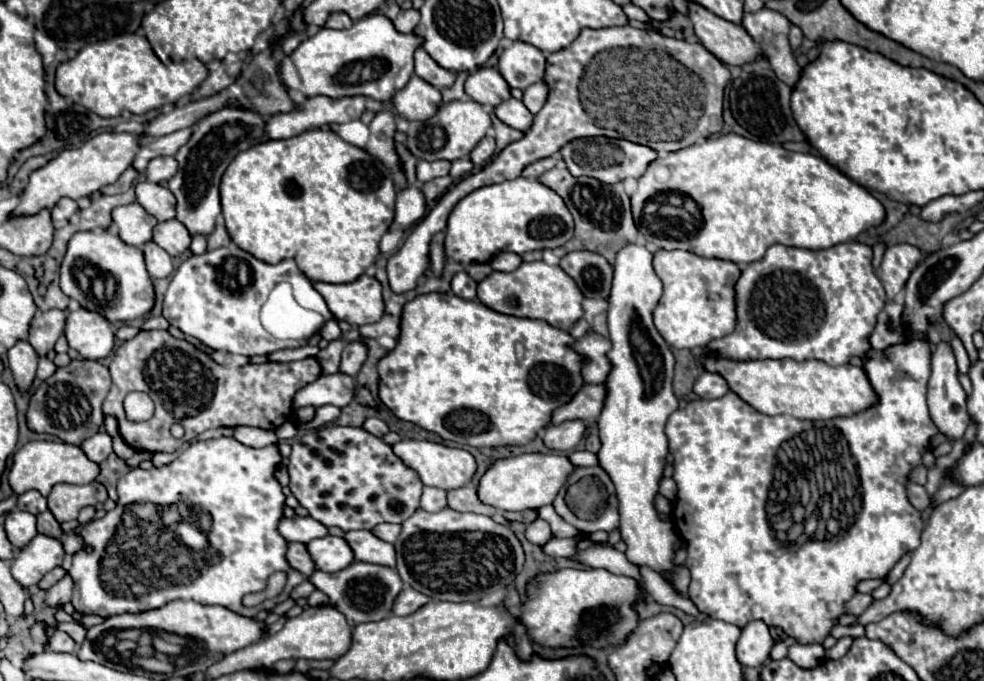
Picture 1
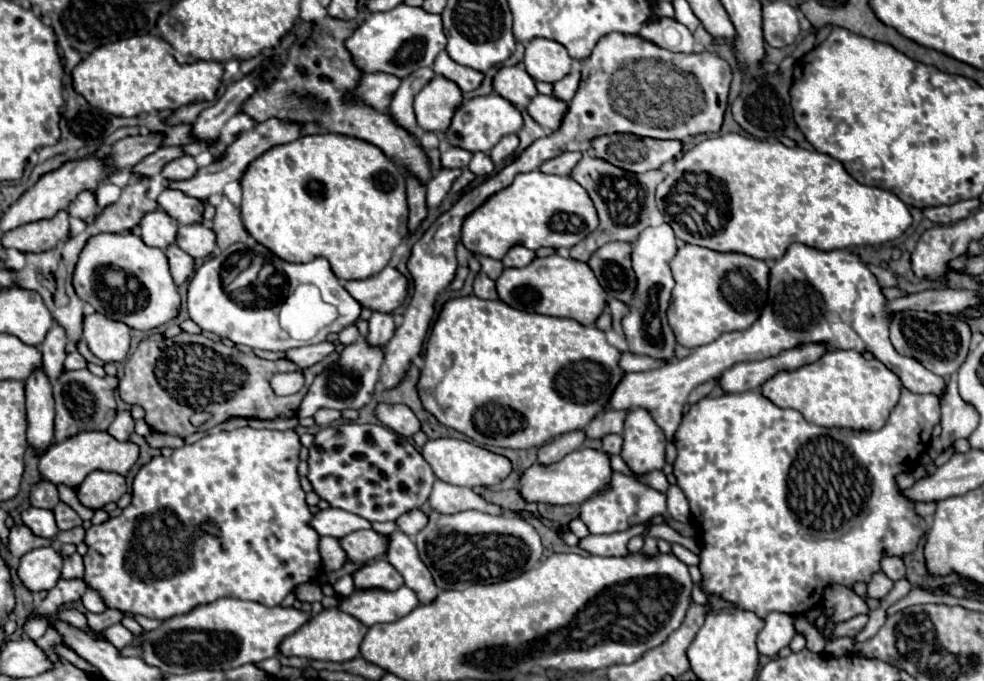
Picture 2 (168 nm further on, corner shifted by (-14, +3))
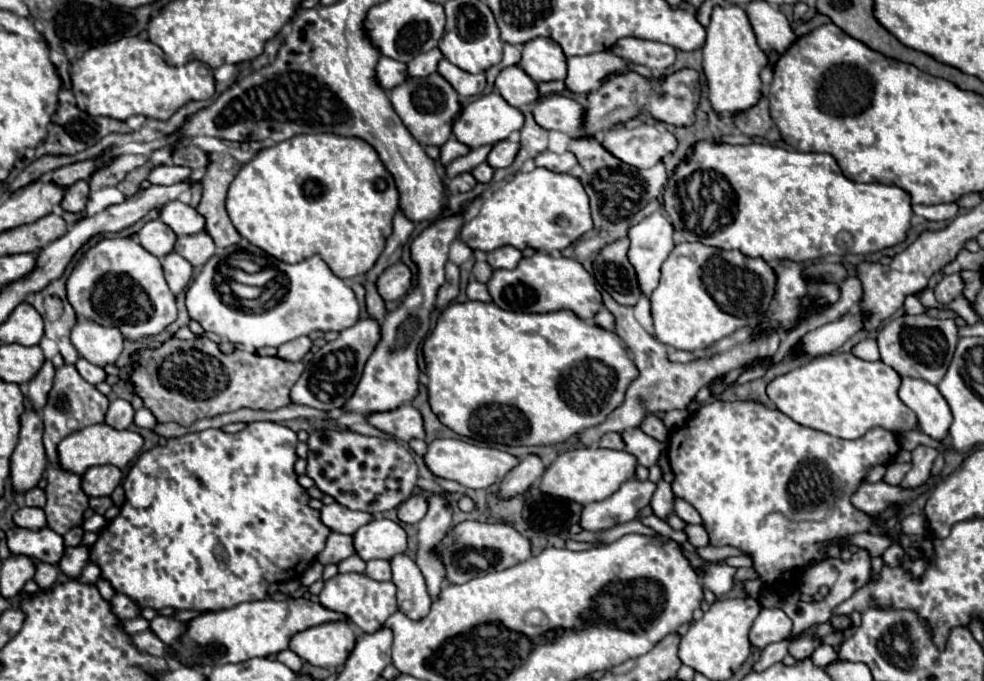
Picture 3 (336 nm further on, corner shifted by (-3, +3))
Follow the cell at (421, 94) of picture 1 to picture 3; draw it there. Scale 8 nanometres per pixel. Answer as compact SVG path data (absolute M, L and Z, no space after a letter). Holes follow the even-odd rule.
M439 72L425 78L409 76L403 84L391 88L391 106L421 146L443 146L451 138L453 122L461 112L459 94L455 94L455 88Z

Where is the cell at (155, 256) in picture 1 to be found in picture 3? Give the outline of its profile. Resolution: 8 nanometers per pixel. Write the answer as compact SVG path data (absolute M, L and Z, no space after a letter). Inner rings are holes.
M171 252L169 256L163 256L161 258L161 264L163 264L163 270L165 270L167 284L169 284L171 292L177 296L191 282L193 266L183 256L179 256L177 252Z

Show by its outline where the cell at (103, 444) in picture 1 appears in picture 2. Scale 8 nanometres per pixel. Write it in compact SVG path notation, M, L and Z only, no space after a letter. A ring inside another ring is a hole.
M118 412L116 420L108 428L108 434L112 438L116 438L118 442L126 442L132 432L134 432L134 420L132 420L130 412Z

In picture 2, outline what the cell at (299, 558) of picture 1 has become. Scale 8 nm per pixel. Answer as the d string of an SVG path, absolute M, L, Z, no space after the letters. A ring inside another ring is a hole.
M320 538L318 550L320 550L322 566L324 566L326 572L336 572L336 570L340 570L346 564L344 550L340 548L336 538Z

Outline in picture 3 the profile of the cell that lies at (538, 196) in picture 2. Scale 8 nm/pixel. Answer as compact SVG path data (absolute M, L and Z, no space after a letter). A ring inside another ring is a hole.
M547 168L533 172L517 172L499 190L495 190L481 206L479 214L461 230L463 242L473 250L491 252L501 246L515 246L517 250L535 248L541 252L565 250L581 234L593 228L589 196L579 178L571 174L557 174Z

